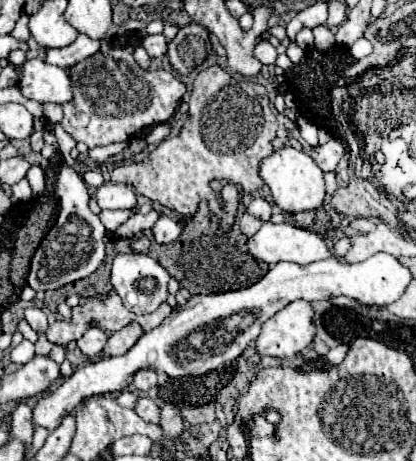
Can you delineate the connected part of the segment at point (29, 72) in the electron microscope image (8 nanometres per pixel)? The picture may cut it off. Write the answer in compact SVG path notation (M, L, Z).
M29 59L23 63L23 69L21 69L23 77L19 79L19 89L21 89L21 95L25 99L31 99L31 101L39 101L39 103L67 103L71 101L73 93L71 93L71 81L69 81L69 73L67 69L61 69L61 67L53 67L49 63L45 63L43 59Z

